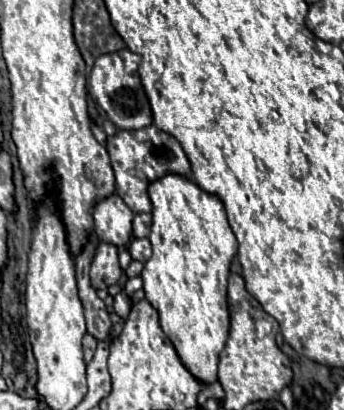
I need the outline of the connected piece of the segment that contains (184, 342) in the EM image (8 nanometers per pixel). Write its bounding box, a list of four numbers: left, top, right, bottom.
[142,174,238,384]

